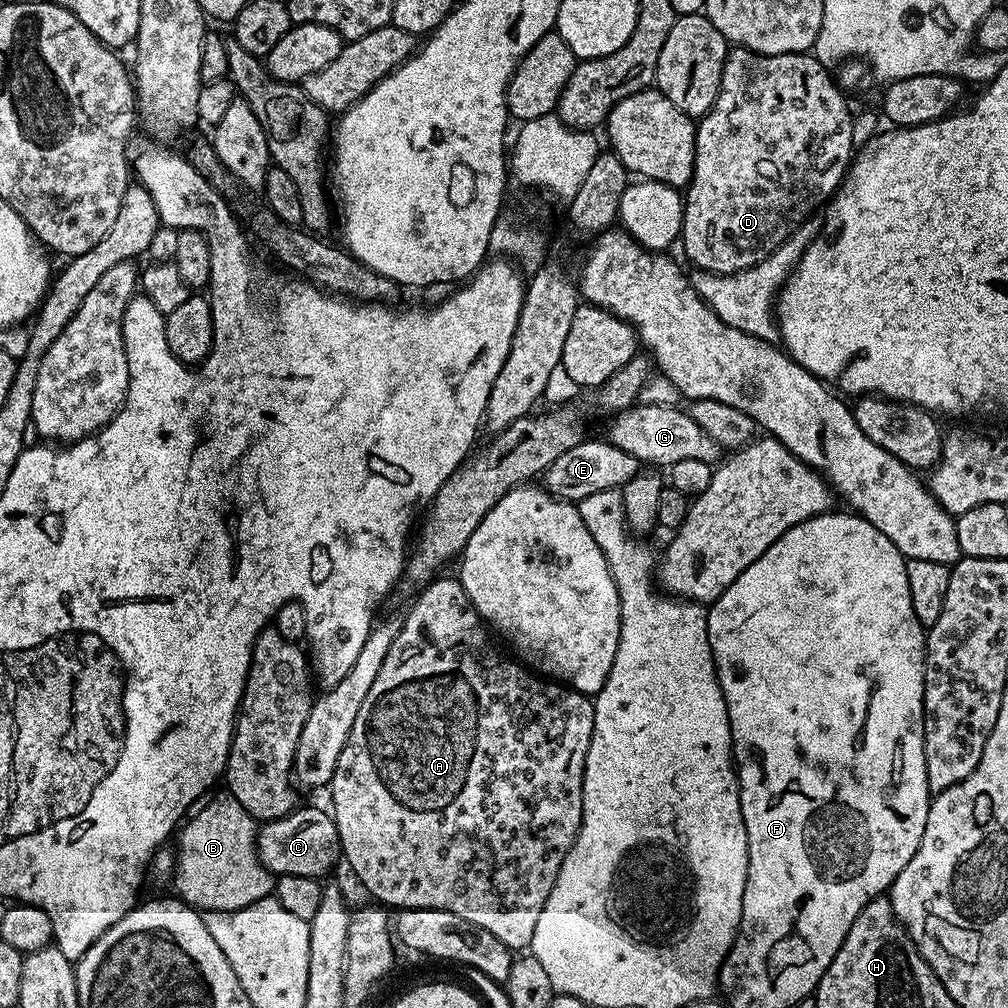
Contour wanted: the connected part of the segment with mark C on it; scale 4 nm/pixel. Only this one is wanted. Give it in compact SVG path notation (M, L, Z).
M297 807L281 820L269 820L259 825L256 852L268 871L276 876L302 874L302 878L324 878L341 859L340 835L335 819L320 808Z

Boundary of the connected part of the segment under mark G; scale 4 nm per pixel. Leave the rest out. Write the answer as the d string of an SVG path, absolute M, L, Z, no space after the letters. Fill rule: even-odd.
M637 403L635 406L627 408L625 412L615 413L611 419L611 443L626 450L645 465L680 464L683 460L697 460L700 464L712 466L721 459L722 450L714 442L714 438L710 438L710 434L706 434L706 430L702 430L702 426L698 426L688 416L687 411L681 410L679 407L666 408Z

